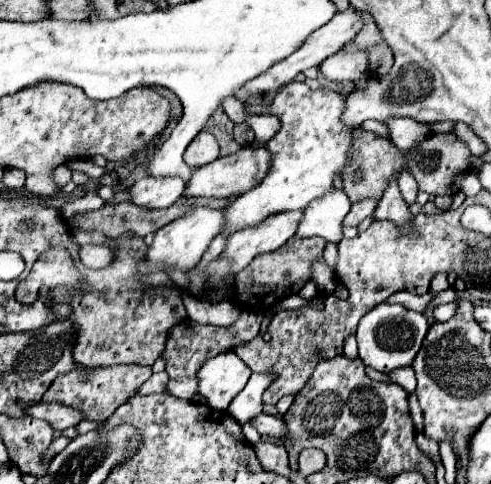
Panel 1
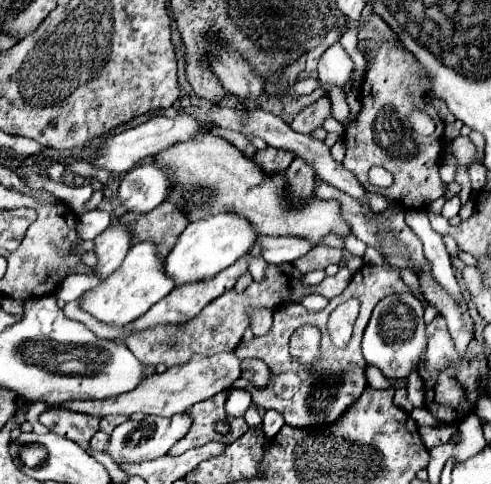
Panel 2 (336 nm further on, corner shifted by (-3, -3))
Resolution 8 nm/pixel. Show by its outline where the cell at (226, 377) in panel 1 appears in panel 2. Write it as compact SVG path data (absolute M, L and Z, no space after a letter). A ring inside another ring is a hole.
M220 353L212 357L194 355L184 367L170 367L164 373L154 373L140 381L140 387L136 387L130 393L102 399L102 401L70 401L64 407L72 411L84 411L88 415L132 415L132 413L144 413L144 415L160 415L160 417L172 417L176 413L188 411L188 407L214 397L220 391L226 391L236 379L240 377L240 359L234 353Z

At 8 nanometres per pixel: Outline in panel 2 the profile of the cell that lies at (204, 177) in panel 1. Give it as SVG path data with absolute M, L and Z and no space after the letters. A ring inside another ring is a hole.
M162 201L158 207L154 207L154 211L148 211L146 215L136 215L130 211L122 215L122 221L132 227L134 243L154 241L162 257L168 255L168 251L176 245L176 239L190 223L188 217L168 201Z

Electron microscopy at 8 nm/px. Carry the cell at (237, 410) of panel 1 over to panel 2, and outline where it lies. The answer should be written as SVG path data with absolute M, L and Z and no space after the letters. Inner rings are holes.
M244 359L242 361L242 377L248 379L256 389L264 389L270 379L268 365L264 365L260 359Z

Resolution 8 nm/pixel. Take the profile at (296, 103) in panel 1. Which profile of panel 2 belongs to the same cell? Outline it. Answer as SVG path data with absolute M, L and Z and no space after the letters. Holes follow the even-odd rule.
M220 213L220 215L212 215L208 219L198 219L184 229L178 243L168 253L168 257L164 261L164 269L170 277L174 277L176 285L214 277L222 269L232 265L238 257L248 253L256 241L256 237L258 237L256 229L252 225L248 225L242 215L236 215L236 213Z

